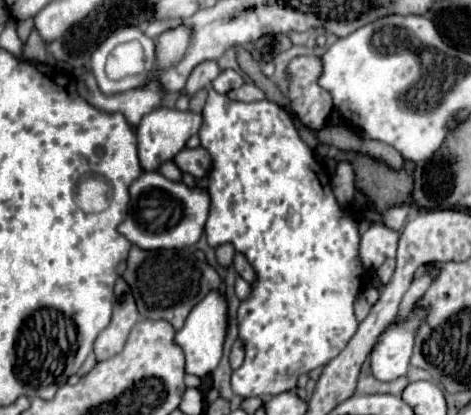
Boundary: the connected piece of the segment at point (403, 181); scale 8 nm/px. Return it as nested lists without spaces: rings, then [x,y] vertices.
[[[353,154],[353,166],[357,174],[357,188],[369,196],[377,210],[391,204],[411,202],[409,194],[413,190],[413,162],[405,162],[401,170],[393,170],[379,158]]]

